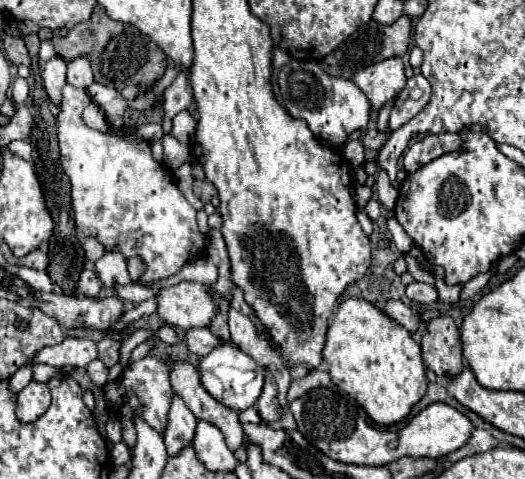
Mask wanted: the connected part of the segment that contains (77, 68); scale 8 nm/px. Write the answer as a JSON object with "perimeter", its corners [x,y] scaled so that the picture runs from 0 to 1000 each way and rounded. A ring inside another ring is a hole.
{"perimeter":[[[145,121],[130,129],[130,175],[145,184],[168,184],[179,171],[171,129],[164,121]]]}

